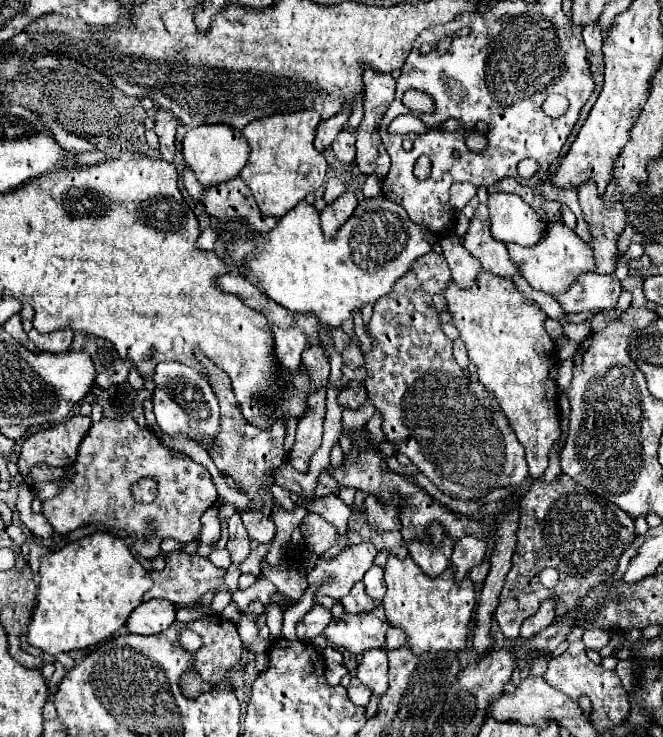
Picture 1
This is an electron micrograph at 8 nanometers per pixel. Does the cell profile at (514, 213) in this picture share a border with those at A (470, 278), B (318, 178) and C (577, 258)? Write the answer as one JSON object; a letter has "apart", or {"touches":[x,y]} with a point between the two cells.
{"A":"apart","B":"apart","C":{"touches":[532,244]}}

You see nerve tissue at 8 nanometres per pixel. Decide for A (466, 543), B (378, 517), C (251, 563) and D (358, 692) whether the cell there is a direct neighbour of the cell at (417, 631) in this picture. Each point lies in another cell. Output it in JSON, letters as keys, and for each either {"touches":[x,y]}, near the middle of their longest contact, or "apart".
{"A":{"touches":[453,575]},"B":"apart","C":"apart","D":"apart"}

